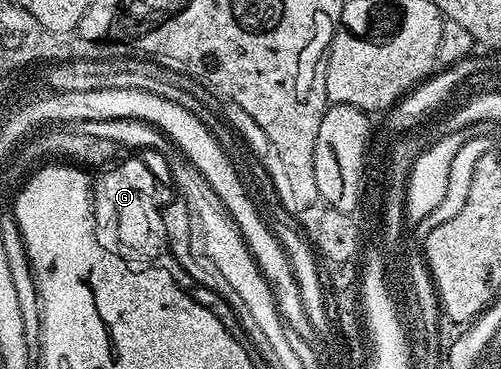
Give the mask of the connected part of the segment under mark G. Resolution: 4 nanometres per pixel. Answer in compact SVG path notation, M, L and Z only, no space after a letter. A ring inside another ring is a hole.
M128 158L125 162L117 164L113 170L101 169L99 172L85 173L87 218L91 219L90 244L98 248L98 252L115 259L121 265L125 265L129 272L137 274L153 273L162 268L161 264L169 257L170 250L162 250L162 246L168 245L166 228L164 227L164 215L161 203L156 203L156 178L152 170L144 162L136 158ZM144 216L146 220L146 240L126 240L122 236L122 220L140 220ZM138 250L156 250L154 256Z

